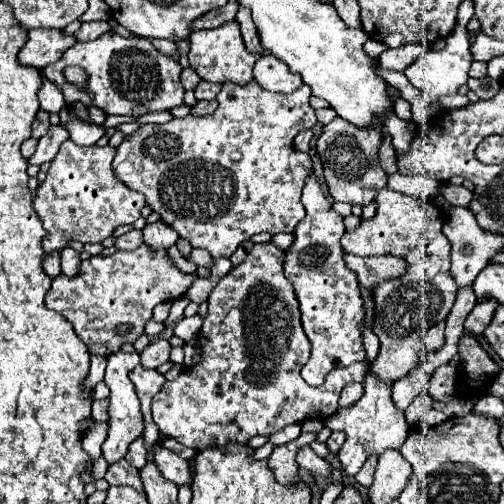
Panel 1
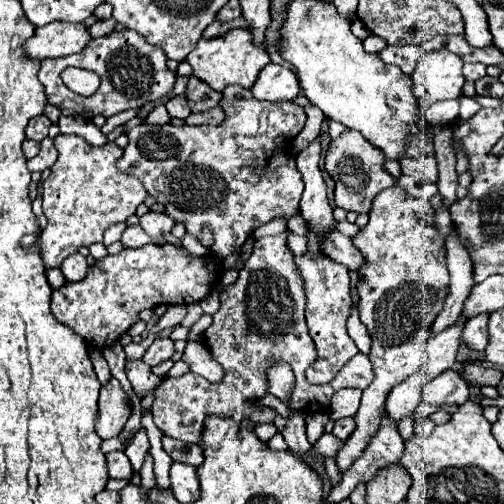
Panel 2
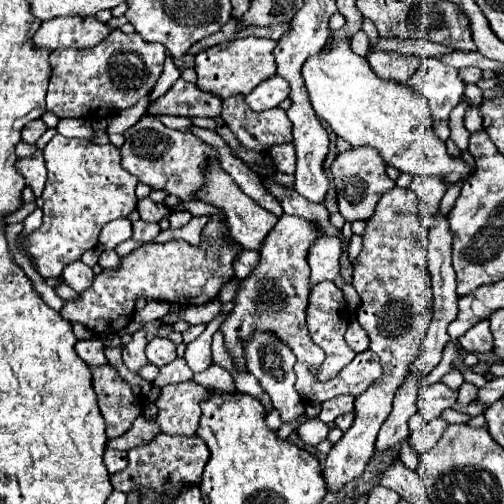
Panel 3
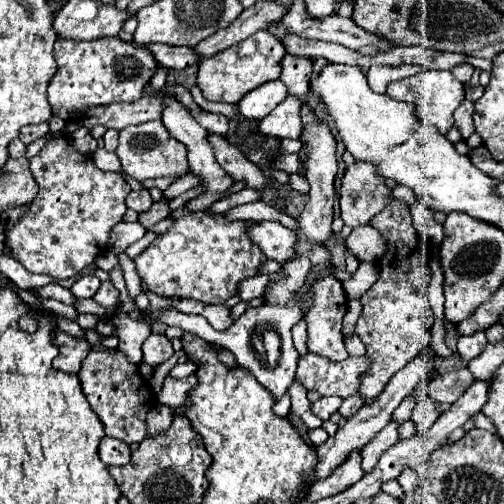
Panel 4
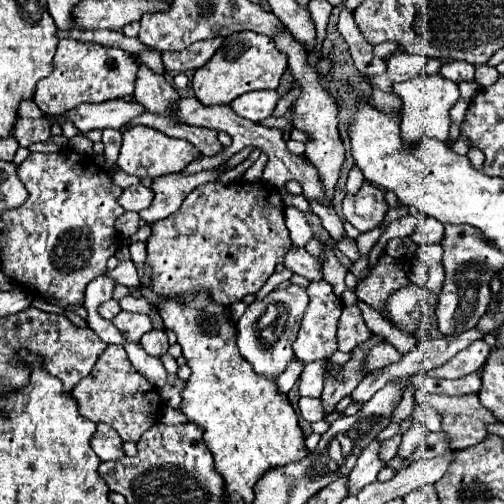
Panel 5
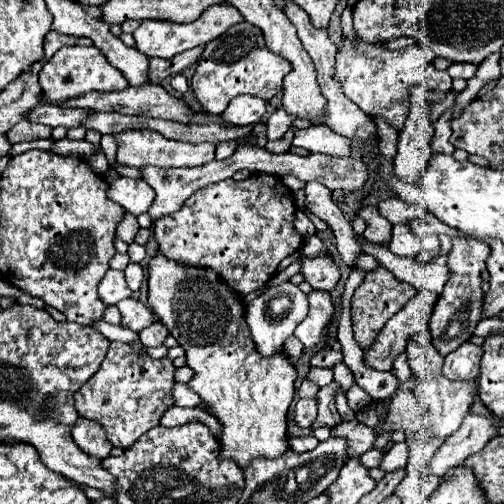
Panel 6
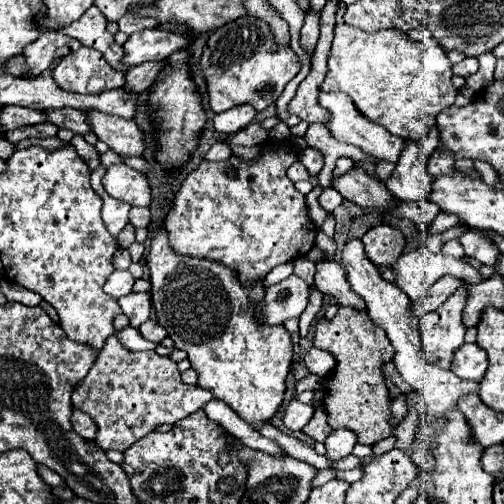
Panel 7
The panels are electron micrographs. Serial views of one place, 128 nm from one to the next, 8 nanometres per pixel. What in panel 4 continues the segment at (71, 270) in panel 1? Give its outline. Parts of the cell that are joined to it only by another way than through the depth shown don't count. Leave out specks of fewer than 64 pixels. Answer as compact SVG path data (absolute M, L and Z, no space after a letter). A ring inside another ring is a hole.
M84 274L84 276L78 276L76 282L72 284L72 294L76 298L92 298L96 294L96 288L100 288L100 280L92 274Z

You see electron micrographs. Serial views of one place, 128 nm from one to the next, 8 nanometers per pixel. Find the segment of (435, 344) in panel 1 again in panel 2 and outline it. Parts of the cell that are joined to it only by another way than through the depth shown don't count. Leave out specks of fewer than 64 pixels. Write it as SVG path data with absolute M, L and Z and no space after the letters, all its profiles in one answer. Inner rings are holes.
M450 232L446 238L446 250L448 250L448 272L450 272L450 294L446 298L444 310L438 314L432 332L440 334L446 330L458 314L462 312L464 300L468 298L472 286L474 286L474 266L472 258L468 254L468 248L458 238L458 232Z

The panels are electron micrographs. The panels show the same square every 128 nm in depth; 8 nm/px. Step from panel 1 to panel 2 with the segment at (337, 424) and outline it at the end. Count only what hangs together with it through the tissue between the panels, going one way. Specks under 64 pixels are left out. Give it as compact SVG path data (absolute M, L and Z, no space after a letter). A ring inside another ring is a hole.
M382 414L376 434L370 438L370 444L360 458L342 474L342 482L332 488L328 502L340 502L350 496L358 482L370 482L376 472L388 464L400 464L400 452L404 450L404 438L398 432L398 422Z

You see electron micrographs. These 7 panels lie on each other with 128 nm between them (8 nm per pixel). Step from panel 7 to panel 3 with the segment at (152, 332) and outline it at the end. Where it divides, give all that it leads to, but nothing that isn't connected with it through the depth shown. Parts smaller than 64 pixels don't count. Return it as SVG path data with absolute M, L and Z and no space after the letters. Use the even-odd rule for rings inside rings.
M156 336L154 340L148 342L146 356L148 356L148 362L150 364L154 364L158 368L160 366L166 366L166 364L170 364L176 358L176 344L170 342L168 338Z

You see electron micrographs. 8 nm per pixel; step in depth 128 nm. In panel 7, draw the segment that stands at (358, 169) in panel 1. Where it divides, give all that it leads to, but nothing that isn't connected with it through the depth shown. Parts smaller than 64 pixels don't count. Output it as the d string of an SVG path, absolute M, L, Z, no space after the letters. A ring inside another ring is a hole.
M388 224L370 228L362 236L362 242L366 246L366 256L374 264L384 264L384 266L390 266L402 254L404 244L406 244L402 232Z

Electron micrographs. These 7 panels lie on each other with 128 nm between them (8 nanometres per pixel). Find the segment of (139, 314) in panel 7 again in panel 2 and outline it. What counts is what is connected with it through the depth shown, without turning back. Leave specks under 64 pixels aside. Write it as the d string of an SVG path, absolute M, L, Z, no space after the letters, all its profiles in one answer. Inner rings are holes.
M134 360L134 362L126 362L126 374L128 380L132 382L132 390L134 394L142 400L148 394L154 392L154 388L160 384L160 376L156 376L152 372L152 368L148 364L144 364L142 360Z

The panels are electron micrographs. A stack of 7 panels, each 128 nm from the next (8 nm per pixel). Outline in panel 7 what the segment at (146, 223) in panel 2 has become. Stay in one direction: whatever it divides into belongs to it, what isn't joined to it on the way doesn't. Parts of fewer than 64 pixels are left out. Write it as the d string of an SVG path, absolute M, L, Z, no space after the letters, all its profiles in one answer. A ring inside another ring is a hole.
M126 164L110 166L102 184L104 184L104 190L108 192L108 196L112 196L120 202L126 202L130 206L148 208L152 202L148 180L144 176L140 176L140 172L136 172L134 168L128 168Z

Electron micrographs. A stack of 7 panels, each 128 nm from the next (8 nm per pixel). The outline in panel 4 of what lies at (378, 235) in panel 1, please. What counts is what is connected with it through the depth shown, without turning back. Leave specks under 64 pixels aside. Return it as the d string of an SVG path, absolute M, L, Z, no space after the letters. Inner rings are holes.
M392 198L388 208L372 218L372 226L384 236L388 250L378 262L378 280L360 298L364 308L356 324L356 334L366 344L366 356L374 360L372 372L364 376L360 386L364 404L372 404L382 394L388 380L430 344L430 330L434 322L428 302L428 284L432 272L426 266L422 236L412 226L410 206L404 200ZM362 450L352 452L346 462L340 464L340 468L334 468L332 474L324 480L318 480L310 490L306 500L320 500L320 498L328 498L328 496L336 496L340 492L344 492L346 488L350 488L354 482L358 482L364 476L362 470Z

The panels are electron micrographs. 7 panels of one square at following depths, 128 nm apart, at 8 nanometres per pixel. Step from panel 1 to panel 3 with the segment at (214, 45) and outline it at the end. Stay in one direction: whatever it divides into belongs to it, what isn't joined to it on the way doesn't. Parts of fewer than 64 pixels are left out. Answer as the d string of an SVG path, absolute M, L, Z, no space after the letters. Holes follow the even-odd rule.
M240 38L230 40L226 44L212 46L200 54L196 54L196 74L198 74L198 88L204 92L218 94L220 98L234 96L234 94L250 94L260 82L276 74L276 62L274 62L274 50L276 42L268 38Z

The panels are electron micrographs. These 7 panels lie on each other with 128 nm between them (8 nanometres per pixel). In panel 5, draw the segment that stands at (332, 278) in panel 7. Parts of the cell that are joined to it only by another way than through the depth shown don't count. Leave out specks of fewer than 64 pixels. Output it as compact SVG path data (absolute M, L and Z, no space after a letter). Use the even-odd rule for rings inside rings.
M294 244L284 254L284 268L308 278L310 282L322 280L322 270L316 268L316 260L312 260L312 256L308 256L308 252L304 248L298 248Z

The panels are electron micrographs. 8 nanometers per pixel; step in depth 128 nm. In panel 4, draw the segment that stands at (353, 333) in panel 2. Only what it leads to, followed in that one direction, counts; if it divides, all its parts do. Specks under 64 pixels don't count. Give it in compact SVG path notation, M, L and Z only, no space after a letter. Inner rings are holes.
M350 334L350 336L346 338L346 350L348 350L350 356L364 356L364 354L366 354L366 346L364 346L364 342L360 340L358 334Z

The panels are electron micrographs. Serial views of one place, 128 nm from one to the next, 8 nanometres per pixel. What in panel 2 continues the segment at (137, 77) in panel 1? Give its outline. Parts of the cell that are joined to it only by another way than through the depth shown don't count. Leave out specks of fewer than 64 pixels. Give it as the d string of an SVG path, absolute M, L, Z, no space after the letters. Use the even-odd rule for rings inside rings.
M114 30L108 36L102 38L94 38L90 40L88 48L84 48L82 52L70 54L70 56L62 56L62 58L52 58L52 60L42 60L42 68L40 68L40 82L46 90L46 98L50 104L58 106L62 110L62 114L66 116L104 116L110 118L118 112L130 110L130 108L142 108L146 104L158 102L166 96L172 94L174 84L176 84L176 72L172 72L166 66L166 54L162 48L156 48L152 44L148 44L138 32L132 30ZM66 66L78 66L84 70L92 70L100 76L100 88L94 96L78 96L72 90L68 90L60 78L60 72Z

